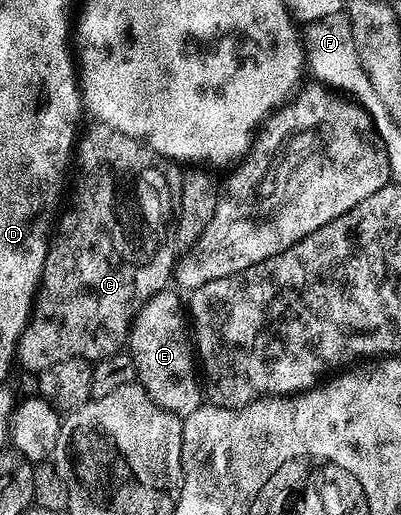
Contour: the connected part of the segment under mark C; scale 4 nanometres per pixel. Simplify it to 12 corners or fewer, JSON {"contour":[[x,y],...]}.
{"contour":[[80,133],[16,363],[122,351],[179,259],[170,161]]}

